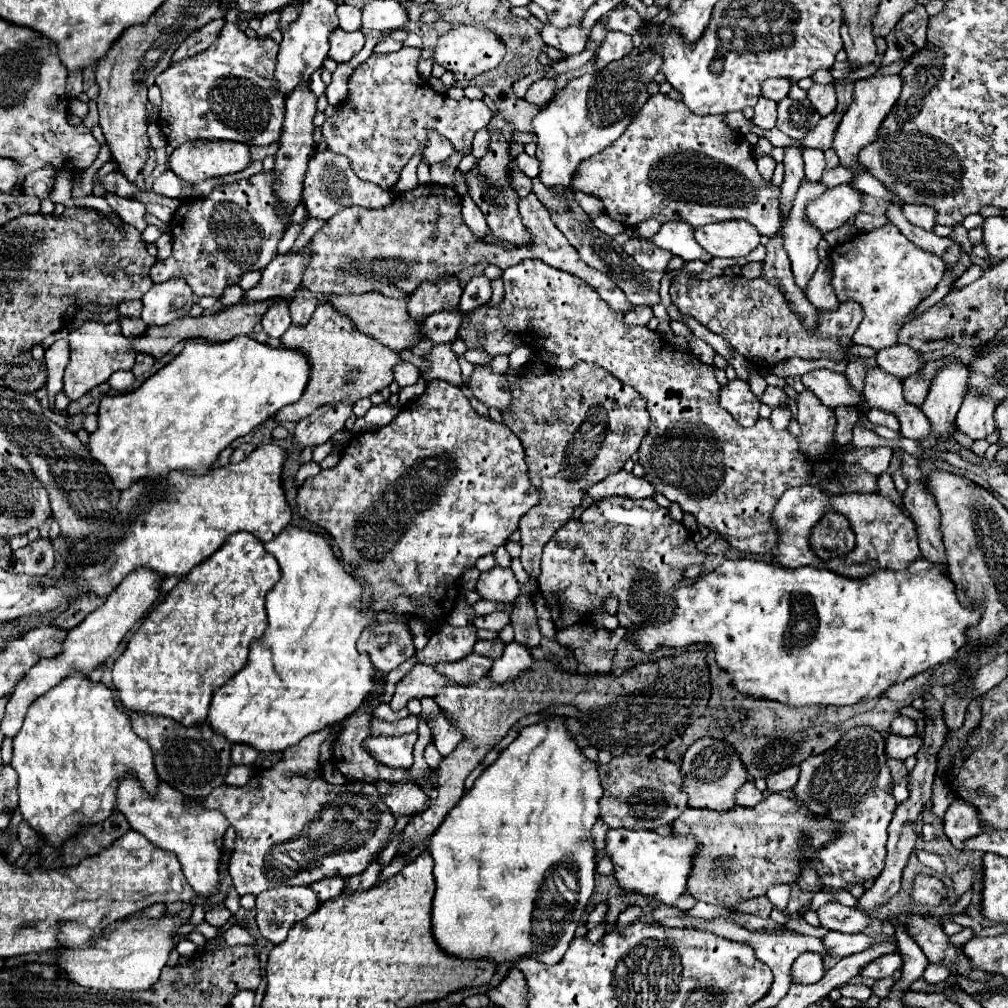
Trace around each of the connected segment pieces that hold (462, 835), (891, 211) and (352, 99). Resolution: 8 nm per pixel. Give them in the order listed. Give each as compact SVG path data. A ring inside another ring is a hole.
M551 716L545 718L539 724L527 726L519 732L519 736L499 754L499 758L485 768L485 772L475 780L473 788L459 800L459 804L445 816L445 820L441 822L441 826L433 832L433 836L424 844L427 850L431 852L433 860L435 860L435 868L433 868L433 876L435 876L435 898L433 898L433 932L435 938L439 940L441 948L445 952L451 952L453 956L459 958L491 958L497 964L501 962L511 962L515 964L515 960L523 954L527 956L539 956L539 960L543 960L541 956L551 950L551 960L543 960L545 964L555 964L563 958L563 952L567 950L565 946L569 944L569 940L563 944L553 942L551 946L539 946L535 942L533 936L533 914L551 914L551 932L557 930L565 930L565 934L573 934L579 914L585 910L587 900L593 894L593 876L595 876L595 846L593 846L593 836L591 836L591 828L595 826L595 822L599 820L599 800L603 796L603 786L599 782L599 774L597 774L597 764L587 762L587 758L583 756L581 748L577 746L577 742L573 740L569 728L567 728L567 720L565 716Z
M891 204L887 208L887 218L901 230L901 234L905 234L915 246L919 246L921 250L925 252L931 252L935 256L939 256L947 270L955 268L961 260L961 254L963 254L963 248L959 242L953 242L951 238L941 238L933 232L927 232L923 228L917 228L917 226L911 226L905 216L901 214L901 206L899 204Z
M421 48L371 54L371 58L351 74L349 96L339 106L339 112L323 124L327 148L345 154L361 180L373 182L385 190L399 180L401 168L411 160L417 148L427 142L427 128L435 128L453 142L455 150L469 154L475 132L485 128L493 116L481 100L463 98L457 102L447 94L433 92L427 80L417 72L419 56Z

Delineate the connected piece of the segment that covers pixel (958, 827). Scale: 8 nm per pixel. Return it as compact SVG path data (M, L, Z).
M959 798L953 800L953 804L945 812L943 820L945 820L945 834L949 836L951 844L957 850L963 850L963 844L965 844L967 838L985 832L975 806L967 804L967 802L959 800Z

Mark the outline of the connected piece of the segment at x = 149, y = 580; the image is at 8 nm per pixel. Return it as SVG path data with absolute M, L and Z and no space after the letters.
M137 568L135 576L129 576L105 600L105 604L101 608L91 612L79 626L69 630L67 638L63 640L61 654L39 660L31 668L31 672L27 672L23 676L23 680L15 686L13 694L7 702L7 710L5 710L5 716L3 716L3 722L1 722L1 732L5 736L13 738L15 732L19 732L19 728L23 724L23 718L25 718L25 712L31 706L31 702L37 700L39 696L43 696L47 690L51 690L55 684L59 684L59 680L63 680L67 674L71 674L73 670L81 670L83 674L89 674L97 664L103 664L117 650L119 642L133 628L133 624L137 620L141 620L145 616L145 612L151 608L151 604L157 600L159 582L161 580L155 580L155 576L151 576L151 572L147 572L147 568Z

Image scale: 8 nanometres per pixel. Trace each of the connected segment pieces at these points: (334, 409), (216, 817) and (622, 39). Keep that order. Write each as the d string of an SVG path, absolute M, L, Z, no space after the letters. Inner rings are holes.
M351 400L325 404L317 408L311 416L297 422L297 428L295 428L297 444L305 448L305 446L319 446L327 442L335 432L343 430L351 412L353 412Z
M125 774L119 780L115 804L125 814L133 830L141 832L159 848L177 854L187 882L199 896L209 898L215 892L219 882L219 862L223 854L223 834L229 828L229 820L219 810L203 808L203 804L187 798L167 782L159 782L157 796L149 796L139 784L139 778L133 774Z
M607 32L605 40L601 42L601 48L599 48L599 54L597 54L597 62L595 62L595 68L601 70L605 68L609 62L613 60L619 60L623 56L627 56L629 52L633 50L633 38L623 34L623 32Z

